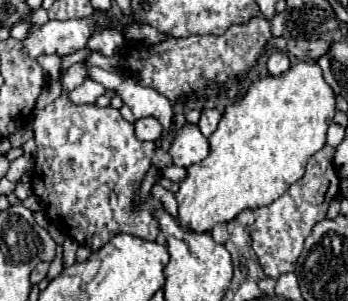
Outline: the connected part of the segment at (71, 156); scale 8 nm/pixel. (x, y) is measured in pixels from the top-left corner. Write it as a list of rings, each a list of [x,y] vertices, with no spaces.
[[[61,95],[43,111],[33,111],[33,133],[37,143],[33,181],[37,183],[31,185],[43,201],[49,221],[67,237],[91,251],[107,245],[115,233],[131,233],[149,241],[159,237],[155,211],[163,205],[151,193],[139,201],[139,187],[149,167],[161,173],[173,165],[169,155],[173,129],[161,137],[161,145],[143,143],[135,137],[133,123],[125,121],[117,109],[73,105],[67,95]]]

